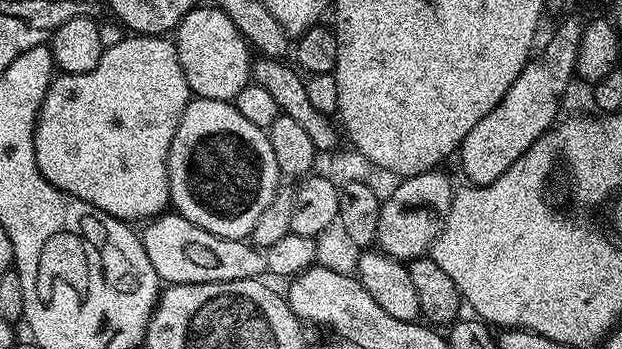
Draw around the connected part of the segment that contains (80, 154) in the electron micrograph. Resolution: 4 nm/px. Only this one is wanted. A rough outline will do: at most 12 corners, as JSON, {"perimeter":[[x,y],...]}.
{"perimeter":[[172,37],[58,73],[33,134],[55,188],[166,213],[191,101]]}

